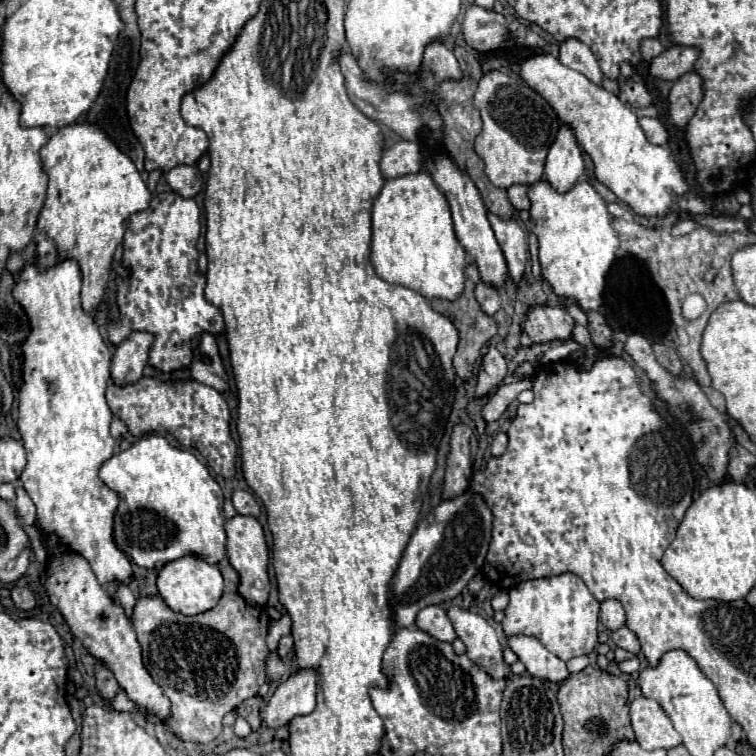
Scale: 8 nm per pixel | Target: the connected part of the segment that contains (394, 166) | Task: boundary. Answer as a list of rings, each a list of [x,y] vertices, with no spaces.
[[[399,141],[393,147],[389,147],[381,157],[381,175],[383,179],[393,179],[409,173],[421,171],[423,155],[421,147],[413,141]]]

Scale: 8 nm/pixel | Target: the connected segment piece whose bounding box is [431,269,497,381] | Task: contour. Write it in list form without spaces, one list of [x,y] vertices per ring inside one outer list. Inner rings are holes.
[[[469,269],[469,277],[467,277],[467,283],[465,283],[465,291],[461,293],[461,297],[457,301],[445,301],[445,299],[431,299],[431,307],[449,317],[453,321],[453,325],[457,325],[457,331],[459,331],[459,347],[457,347],[457,353],[455,353],[455,359],[453,359],[453,367],[457,371],[457,375],[467,381],[473,373],[473,367],[475,367],[475,361],[479,359],[481,355],[481,347],[497,335],[497,323],[493,317],[489,317],[487,313],[481,311],[481,307],[477,305],[475,301],[475,295],[473,295],[473,289],[475,289],[475,279],[471,275],[471,269]]]

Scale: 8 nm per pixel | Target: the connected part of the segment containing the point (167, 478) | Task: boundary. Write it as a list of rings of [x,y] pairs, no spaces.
[[[151,433],[103,463],[99,477],[119,493],[115,541],[135,565],[159,571],[165,563],[185,555],[197,555],[209,563],[225,559],[223,491],[189,451],[171,447],[163,435]]]

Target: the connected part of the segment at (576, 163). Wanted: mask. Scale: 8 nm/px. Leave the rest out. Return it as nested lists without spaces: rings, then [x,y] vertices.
[[[563,125],[547,153],[543,179],[549,181],[549,185],[553,185],[553,189],[559,193],[565,193],[565,189],[571,189],[579,181],[583,171],[583,153],[575,141],[573,131]]]

